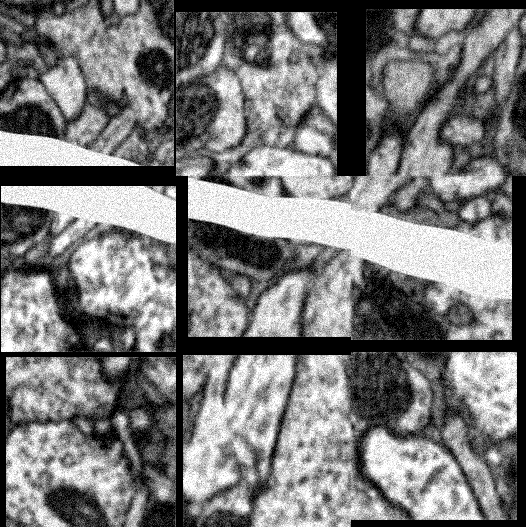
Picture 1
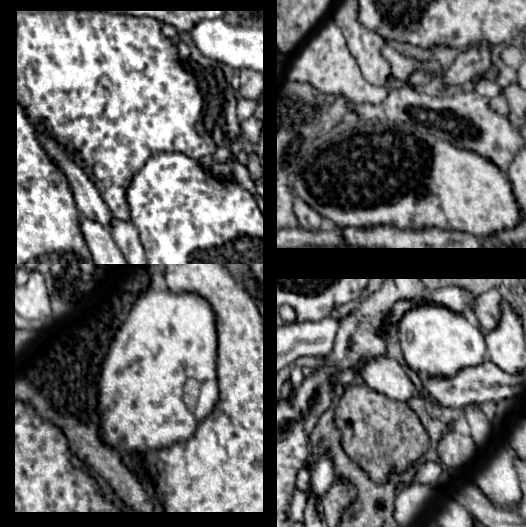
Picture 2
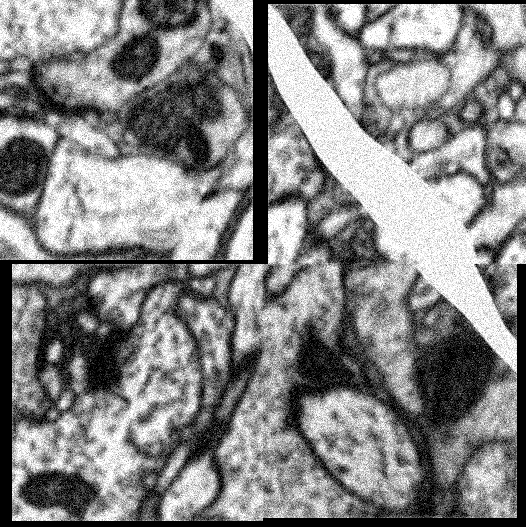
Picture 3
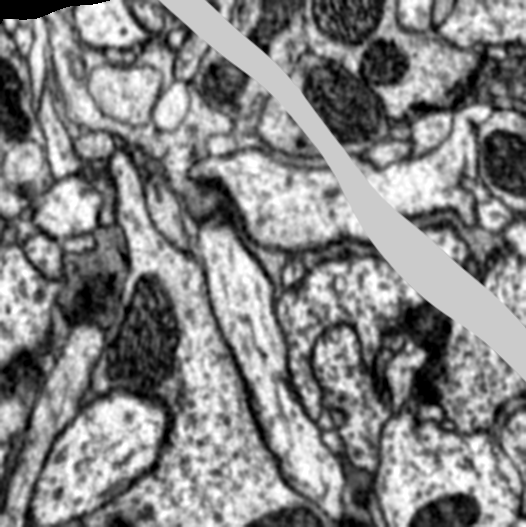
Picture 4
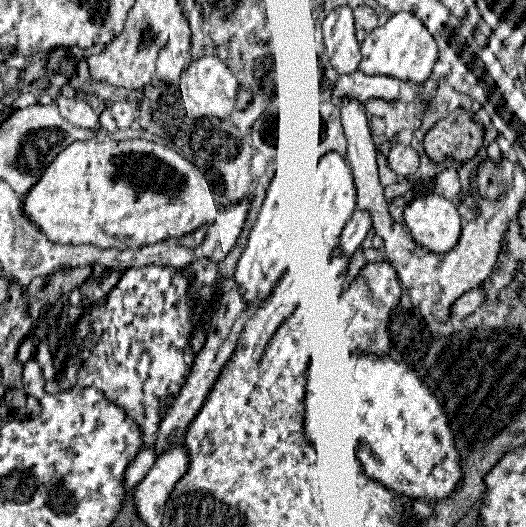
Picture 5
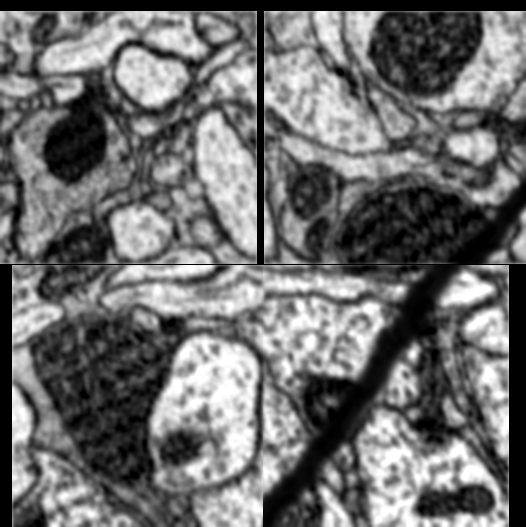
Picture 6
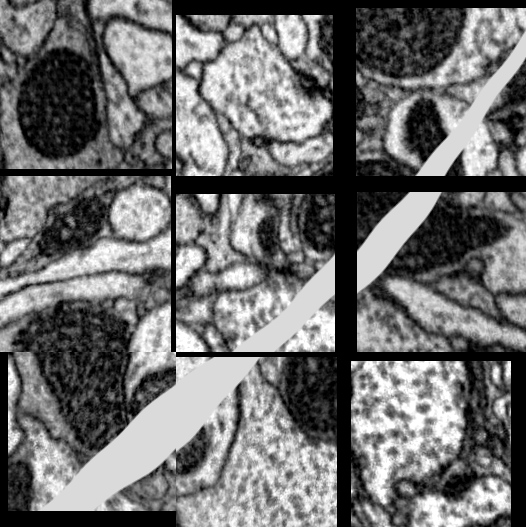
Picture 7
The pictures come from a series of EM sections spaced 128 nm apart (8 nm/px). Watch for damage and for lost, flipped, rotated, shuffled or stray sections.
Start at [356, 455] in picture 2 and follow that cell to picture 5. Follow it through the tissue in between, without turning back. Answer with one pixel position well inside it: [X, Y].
[458, 137]

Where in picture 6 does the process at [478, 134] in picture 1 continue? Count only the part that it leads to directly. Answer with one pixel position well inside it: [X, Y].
[169, 170]

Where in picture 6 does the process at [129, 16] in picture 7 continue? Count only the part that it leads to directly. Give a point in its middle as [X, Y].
[174, 33]

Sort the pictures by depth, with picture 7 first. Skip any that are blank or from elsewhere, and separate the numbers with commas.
7, 6, 2, 5, 3, 4, 1

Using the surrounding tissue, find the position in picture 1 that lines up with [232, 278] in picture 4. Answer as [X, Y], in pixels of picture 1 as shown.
[294, 286]

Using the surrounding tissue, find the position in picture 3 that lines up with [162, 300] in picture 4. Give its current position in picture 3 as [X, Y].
[307, 319]

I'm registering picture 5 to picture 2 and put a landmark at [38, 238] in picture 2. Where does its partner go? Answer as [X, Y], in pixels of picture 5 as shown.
[211, 486]

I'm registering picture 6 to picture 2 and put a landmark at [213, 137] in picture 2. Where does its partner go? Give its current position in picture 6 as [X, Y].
[423, 376]

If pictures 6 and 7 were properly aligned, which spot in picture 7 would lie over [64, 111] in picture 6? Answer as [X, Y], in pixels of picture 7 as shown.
[44, 74]

